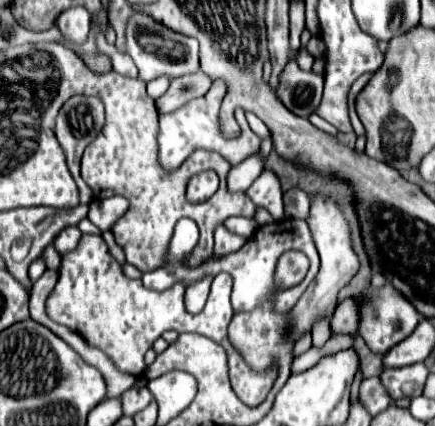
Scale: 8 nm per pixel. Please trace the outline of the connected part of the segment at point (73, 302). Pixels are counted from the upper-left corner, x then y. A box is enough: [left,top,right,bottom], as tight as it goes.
[45,235,275,407]

